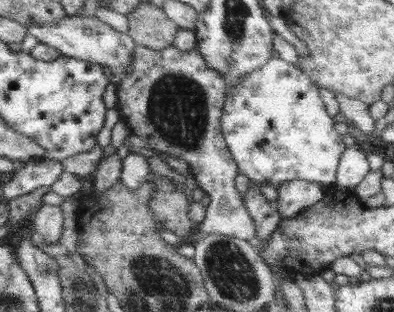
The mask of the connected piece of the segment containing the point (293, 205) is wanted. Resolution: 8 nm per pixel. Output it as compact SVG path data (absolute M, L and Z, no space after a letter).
M294 179L281 184L278 189L276 208L283 218L293 218L322 197L325 184Z

